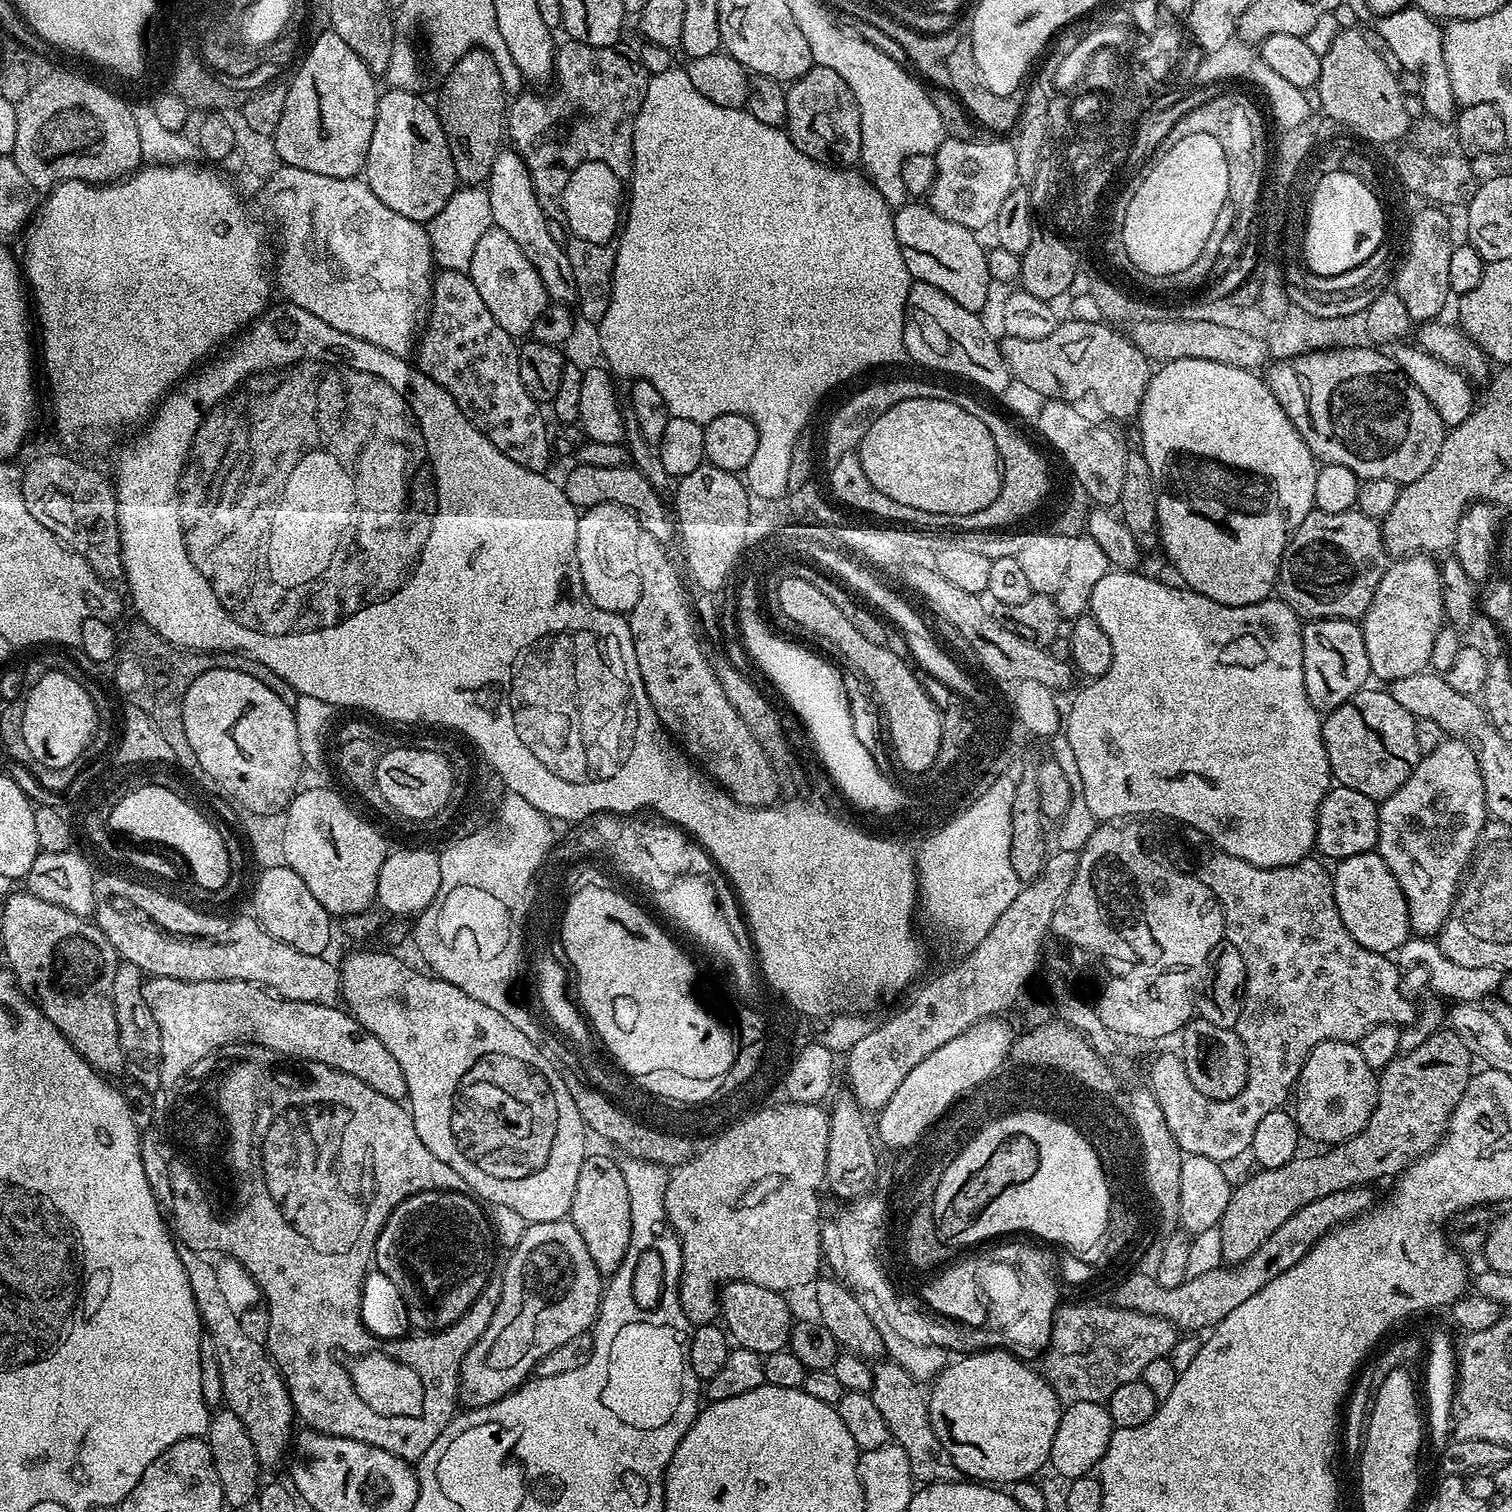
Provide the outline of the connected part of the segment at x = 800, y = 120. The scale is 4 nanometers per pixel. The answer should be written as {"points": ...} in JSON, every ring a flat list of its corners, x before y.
{"points":[[813,65,802,78,793,81,786,90,787,118,784,123,788,137,802,154,814,158,820,164,829,167,853,167,861,156,861,111,858,110,854,92,834,70,829,67]]}

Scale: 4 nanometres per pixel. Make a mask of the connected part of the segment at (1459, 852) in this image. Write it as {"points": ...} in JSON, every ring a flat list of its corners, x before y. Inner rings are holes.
{"points":[[1445,738,1438,750,1420,757,1414,774,1410,774,1408,781,1394,790,1390,798,1382,801,1379,810,1376,848,1386,866,1390,866,1390,874,1398,878,1402,894,1406,894,1412,932,1435,937,1450,914,1462,877,1476,851,1484,825,1490,819,1476,751,1463,740]]}

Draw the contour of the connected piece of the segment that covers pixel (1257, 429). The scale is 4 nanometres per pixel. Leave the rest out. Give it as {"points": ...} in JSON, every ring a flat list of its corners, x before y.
{"points":[[1186,358,1185,360,1169,360,1161,363,1159,367,1153,371,1152,380,1148,383,1146,394,1140,403,1140,410,1138,413,1138,421,1140,420,1140,444,1139,447,1144,453,1146,462,1150,466,1150,474,1152,481,1156,483,1156,526,1158,529,1158,544,1164,552,1168,555,1170,563,1176,567,1176,572,1181,576,1183,583,1191,588,1193,592,1202,594,1206,598,1210,598,1214,602,1222,602,1226,606,1246,606,1247,604,1256,604,1260,600,1267,600,1273,595,1274,589,1278,584,1278,577,1280,575,1280,563,1284,557,1284,551,1288,549,1288,542,1292,535,1298,530,1298,526,1302,526,1302,522,1314,511,1314,482,1316,481,1316,474,1318,471,1318,461,1312,455,1312,451,1308,449,1308,444,1300,436,1300,431,1293,424,1292,419,1286,414,1286,410,1280,404,1280,400,1268,388,1267,379,1256,377,1255,371,1247,368,1235,368,1234,366,1226,366,1222,362,1210,362,1209,360,1199,360,1198,358]]}

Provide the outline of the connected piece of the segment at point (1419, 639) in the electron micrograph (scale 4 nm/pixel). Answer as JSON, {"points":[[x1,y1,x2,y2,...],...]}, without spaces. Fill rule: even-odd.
{"points":[[1417,554,1406,556,1389,563,1382,582,1370,602,1367,614,1362,617,1366,658,1370,658,1370,670,1375,679,1391,682,1406,678,1409,674,1423,672,1429,667,1430,650,1434,650,1434,638,1438,638,1441,628,1445,627,1444,607,1442,606,1442,586,1440,569,1431,555]]}

